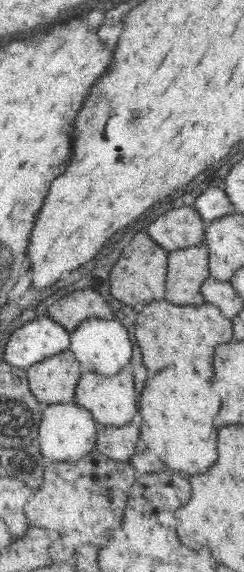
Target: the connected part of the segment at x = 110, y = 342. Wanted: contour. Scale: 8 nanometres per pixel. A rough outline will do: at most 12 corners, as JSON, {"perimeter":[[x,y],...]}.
{"perimeter":[[91,318],[70,332],[81,373],[129,368],[132,343],[115,319]]}

